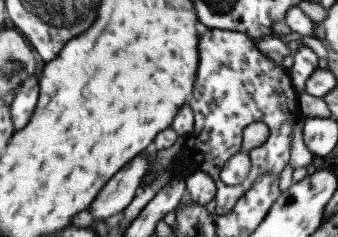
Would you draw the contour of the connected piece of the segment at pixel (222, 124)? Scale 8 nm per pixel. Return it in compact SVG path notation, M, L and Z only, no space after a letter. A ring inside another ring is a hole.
M201 29L199 40L199 66L195 79L194 91L188 104L194 113L194 131L184 135L187 139L182 149L171 161L171 165L154 169L156 154L149 156L149 167L143 175L140 192L165 171L172 172L172 177L182 177L178 171L183 169L187 177L193 172L203 171L216 185L217 214L226 214L251 187L251 184L263 172L273 172L279 176L290 162L291 141L294 124L303 113L299 104L298 93L293 87L288 71L276 67L257 49L255 40L238 31ZM263 122L269 128L270 137L258 148L249 151L251 167L249 174L239 185L227 185L220 178L223 165L241 150L243 130L250 124Z

